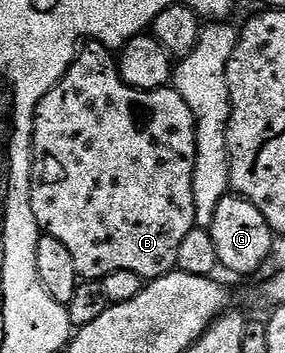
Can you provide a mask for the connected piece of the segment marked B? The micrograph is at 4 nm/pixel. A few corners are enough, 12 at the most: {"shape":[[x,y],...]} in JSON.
{"shape":[[80,46],[33,116],[31,211],[78,278],[177,269],[197,121]]}

